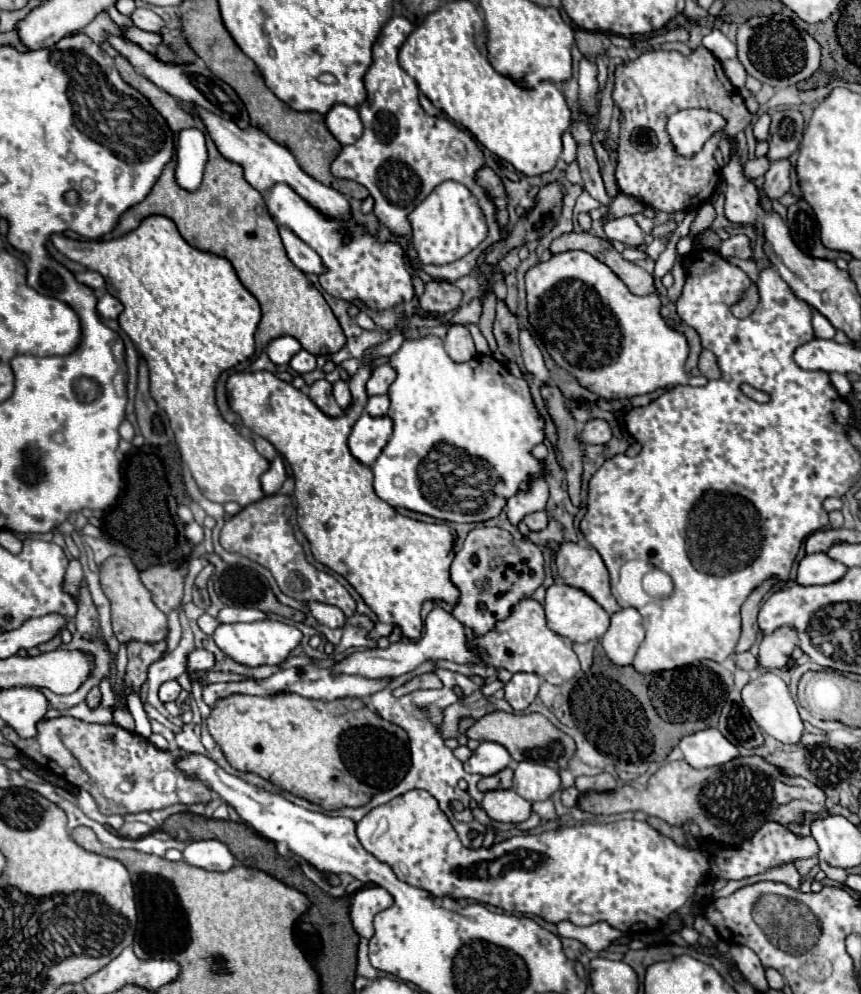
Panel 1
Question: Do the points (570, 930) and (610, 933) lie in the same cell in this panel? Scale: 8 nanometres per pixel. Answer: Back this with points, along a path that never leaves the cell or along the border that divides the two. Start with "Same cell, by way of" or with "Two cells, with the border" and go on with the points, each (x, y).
Same cell, by way of (589, 936)

